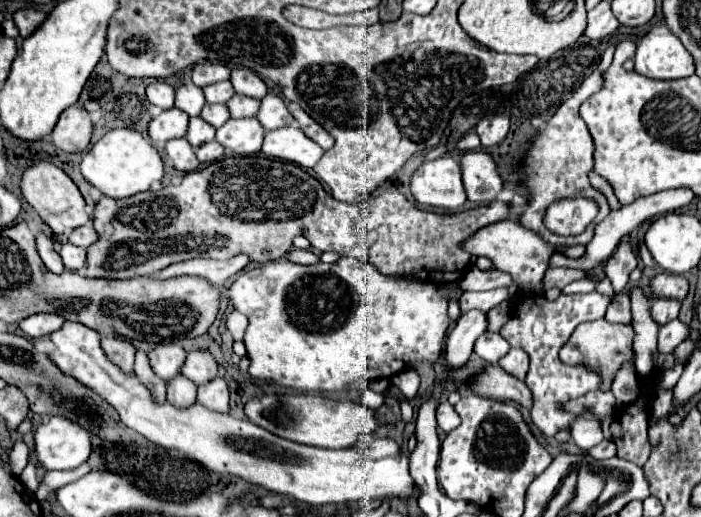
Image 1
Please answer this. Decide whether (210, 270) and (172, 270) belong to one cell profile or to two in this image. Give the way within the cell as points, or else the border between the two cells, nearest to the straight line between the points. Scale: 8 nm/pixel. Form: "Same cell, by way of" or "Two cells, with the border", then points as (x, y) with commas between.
Same cell, by way of (191, 267)

